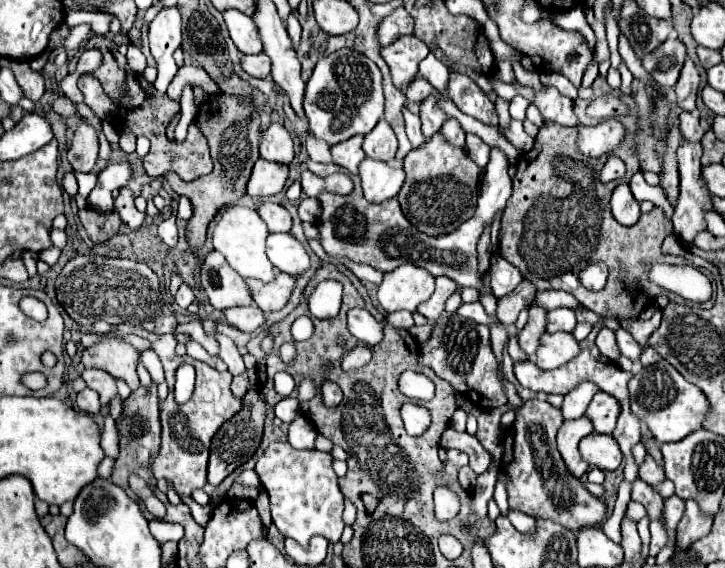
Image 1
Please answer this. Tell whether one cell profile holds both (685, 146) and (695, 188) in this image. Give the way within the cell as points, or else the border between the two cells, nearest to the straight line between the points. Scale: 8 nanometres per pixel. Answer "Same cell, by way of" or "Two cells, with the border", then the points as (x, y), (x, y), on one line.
Same cell, by way of (688, 167)

